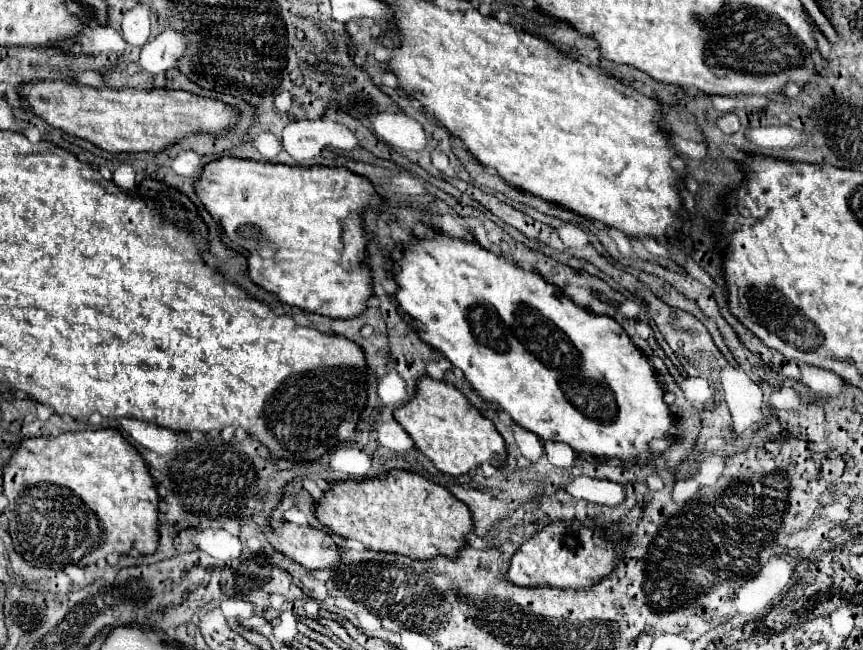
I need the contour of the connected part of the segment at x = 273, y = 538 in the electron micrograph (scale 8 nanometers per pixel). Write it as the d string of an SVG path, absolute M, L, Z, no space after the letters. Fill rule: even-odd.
M282 523L280 527L268 531L268 541L276 547L276 551L306 569L332 567L342 555L342 549L336 547L330 533L294 523Z

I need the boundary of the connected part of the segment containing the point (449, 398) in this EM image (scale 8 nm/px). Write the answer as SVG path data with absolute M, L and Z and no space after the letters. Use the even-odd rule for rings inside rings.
M432 377L420 379L416 397L408 405L396 407L394 419L444 475L466 475L476 471L482 463L490 463L500 469L508 459L506 443L496 431L494 423L482 417L482 413L470 405L470 401L456 387L446 385L444 381ZM460 425L466 425L466 429L460 429Z

